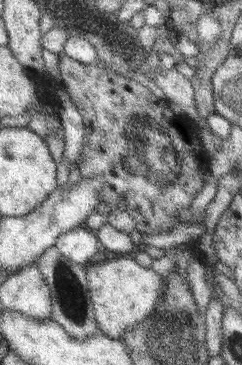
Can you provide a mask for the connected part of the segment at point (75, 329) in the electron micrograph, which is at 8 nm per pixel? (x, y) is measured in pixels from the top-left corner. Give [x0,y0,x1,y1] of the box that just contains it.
[33,245,101,340]

